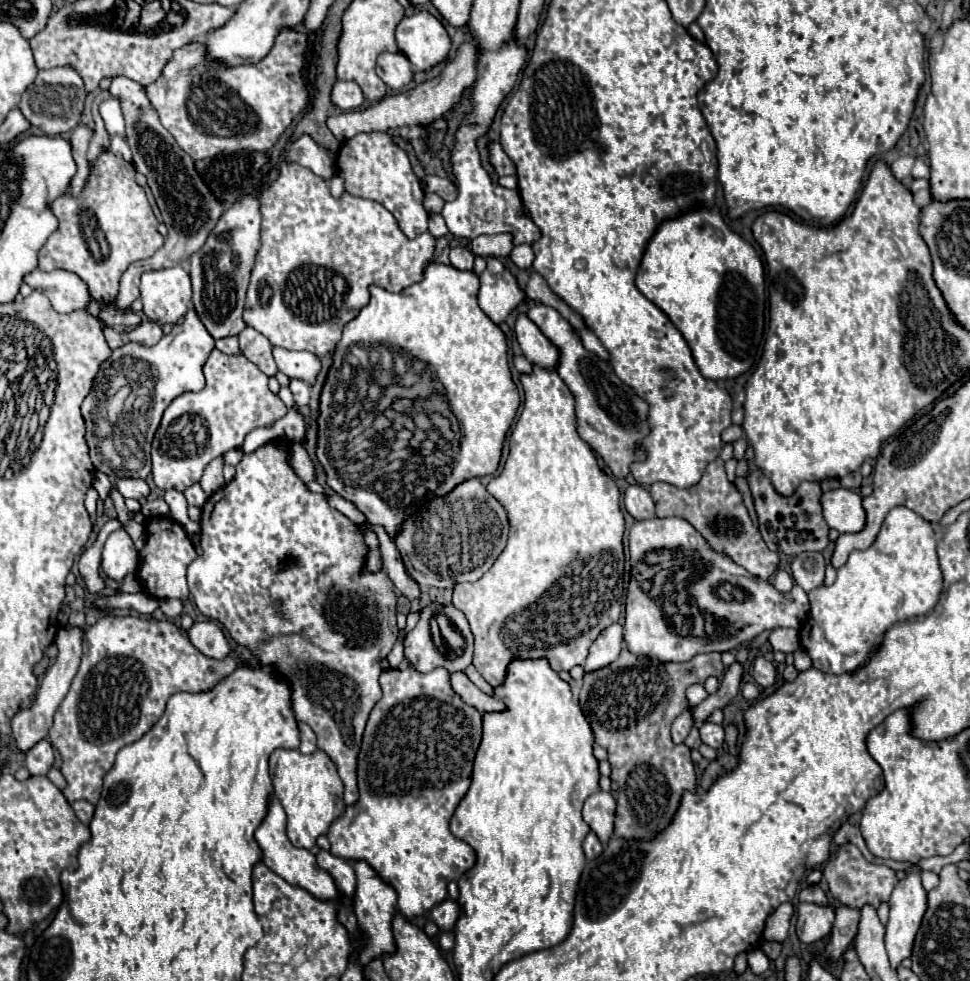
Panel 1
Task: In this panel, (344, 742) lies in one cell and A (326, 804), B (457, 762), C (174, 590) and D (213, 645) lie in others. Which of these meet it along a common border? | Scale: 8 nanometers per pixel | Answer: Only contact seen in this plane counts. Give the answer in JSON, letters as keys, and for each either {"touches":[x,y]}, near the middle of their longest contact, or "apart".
{"A":{"touches":[337,771]},"B":{"touches":[361,739]},"C":{"touches":[186,577]},"D":{"touches":[216,621]}}

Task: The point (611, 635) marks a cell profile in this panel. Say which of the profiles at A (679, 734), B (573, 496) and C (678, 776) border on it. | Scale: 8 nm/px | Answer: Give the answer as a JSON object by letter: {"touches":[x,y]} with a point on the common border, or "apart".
{"A":"apart","B":{"touches":[596,638]},"C":{"touches":[606,666]}}

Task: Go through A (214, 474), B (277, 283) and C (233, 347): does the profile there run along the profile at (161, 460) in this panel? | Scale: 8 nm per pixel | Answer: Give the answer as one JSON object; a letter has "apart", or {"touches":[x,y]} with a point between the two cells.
{"A":{"touches":[206,466]},"B":"apart","C":{"touches":[227,354]}}

